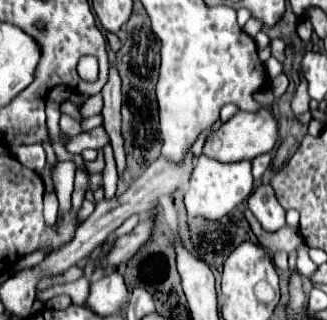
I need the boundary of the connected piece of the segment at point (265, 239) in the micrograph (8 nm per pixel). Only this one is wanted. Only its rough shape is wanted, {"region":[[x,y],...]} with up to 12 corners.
{"region":[[246,209],[244,215],[258,237],[258,243],[276,253],[292,251],[302,239],[294,227],[282,227],[268,233],[260,227],[254,215]]}

